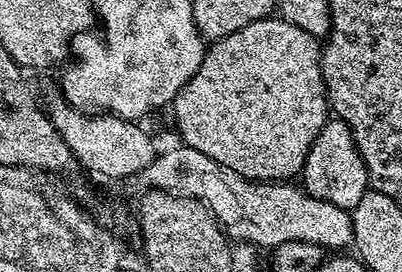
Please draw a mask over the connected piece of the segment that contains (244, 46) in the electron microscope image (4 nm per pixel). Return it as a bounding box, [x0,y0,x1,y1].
[173,16,329,182]

